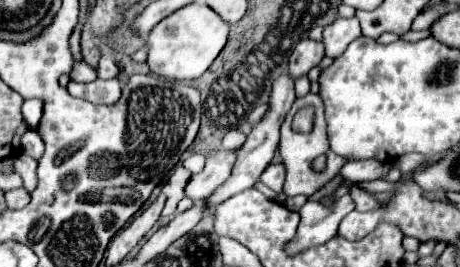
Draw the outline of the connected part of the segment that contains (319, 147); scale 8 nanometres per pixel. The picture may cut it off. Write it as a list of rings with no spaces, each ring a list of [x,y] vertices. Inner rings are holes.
[[[308,93],[306,97],[302,99],[296,99],[292,109],[288,111],[284,123],[282,123],[282,131],[280,131],[280,145],[278,145],[278,151],[284,159],[284,165],[286,165],[286,183],[284,183],[284,193],[288,197],[294,197],[294,195],[312,195],[318,187],[322,187],[324,183],[328,183],[330,179],[336,177],[338,169],[346,163],[342,157],[334,155],[330,149],[328,149],[328,139],[326,139],[326,121],[324,121],[324,107],[322,107],[322,99],[318,95],[312,95]],[[304,107],[314,107],[314,125],[312,125],[312,131],[308,133],[298,133],[292,129],[292,119],[294,115],[304,109]],[[318,155],[326,155],[326,167],[324,171],[316,171],[312,167],[312,161],[318,157]],[[318,179],[320,179],[320,185],[318,185]]]

